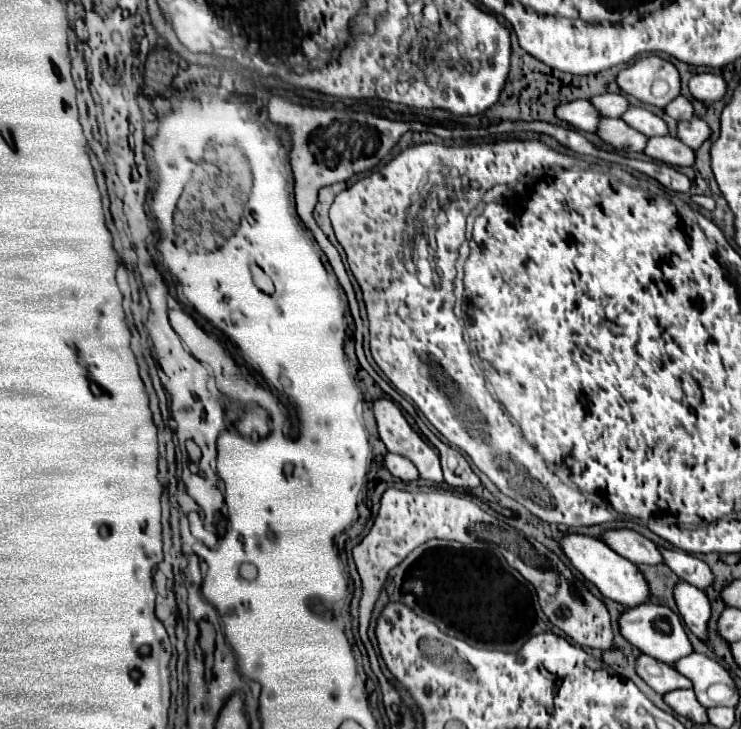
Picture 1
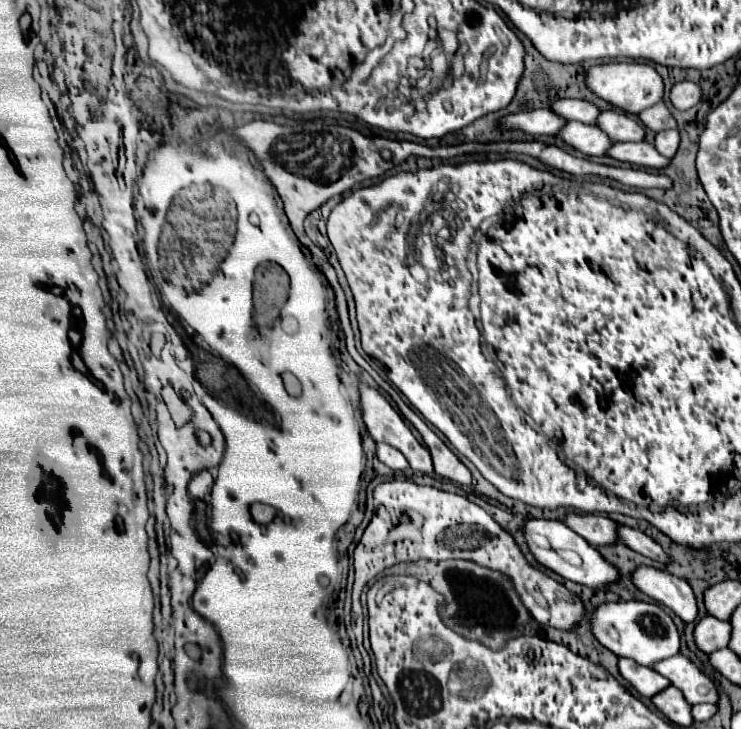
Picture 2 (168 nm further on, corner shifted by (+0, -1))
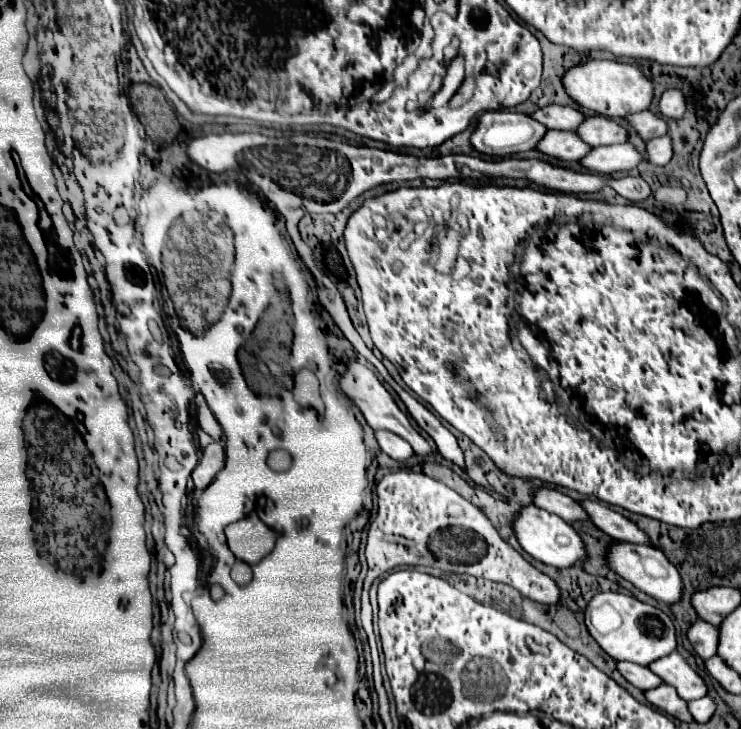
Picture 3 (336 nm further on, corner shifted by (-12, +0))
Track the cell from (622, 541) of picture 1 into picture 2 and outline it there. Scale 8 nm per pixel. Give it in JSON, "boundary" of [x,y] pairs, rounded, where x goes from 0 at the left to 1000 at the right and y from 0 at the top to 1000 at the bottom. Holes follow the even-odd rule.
{"boundary":[[[767,705],[761,719],[794,741],[802,752],[834,746],[834,719],[818,708],[804,705]]]}

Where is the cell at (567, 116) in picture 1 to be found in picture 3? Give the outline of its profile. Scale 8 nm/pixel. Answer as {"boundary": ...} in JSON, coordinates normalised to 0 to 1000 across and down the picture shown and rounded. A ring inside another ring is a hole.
{"boundary":[[[659,152],[645,160],[642,177],[634,185],[634,199],[640,207],[661,213],[661,215],[688,215],[696,210],[707,210],[723,202],[723,193],[737,182],[734,171],[723,171],[718,160],[696,152]]]}

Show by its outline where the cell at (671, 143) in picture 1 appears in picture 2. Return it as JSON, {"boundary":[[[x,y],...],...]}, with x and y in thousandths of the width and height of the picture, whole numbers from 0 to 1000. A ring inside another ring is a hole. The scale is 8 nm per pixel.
{"boundary":[[[845,195],[845,198],[831,198],[823,209],[826,217],[839,219],[839,222],[850,222],[858,228],[869,228],[869,230],[899,230],[907,217],[896,217],[883,198],[874,195]]]}

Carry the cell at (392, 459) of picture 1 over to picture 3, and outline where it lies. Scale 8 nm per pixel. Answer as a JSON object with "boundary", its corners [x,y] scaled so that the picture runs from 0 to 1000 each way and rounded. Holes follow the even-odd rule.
{"boundary":[[[507,588],[505,597],[507,597],[507,605],[510,605],[513,616],[516,616],[521,624],[526,624],[529,630],[534,630],[534,632],[548,632],[548,630],[553,630],[553,627],[559,624],[553,608],[548,608],[548,605],[545,605],[543,599],[537,599],[534,594],[518,591],[518,588]]]}

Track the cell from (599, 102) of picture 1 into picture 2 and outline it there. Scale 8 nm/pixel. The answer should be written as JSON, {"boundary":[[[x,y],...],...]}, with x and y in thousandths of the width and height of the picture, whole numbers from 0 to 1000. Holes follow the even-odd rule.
{"boundary":[[[750,137],[745,145],[745,151],[750,151],[756,159],[761,159],[764,165],[780,165],[788,170],[804,170],[804,162],[810,159],[810,148],[794,137]]]}

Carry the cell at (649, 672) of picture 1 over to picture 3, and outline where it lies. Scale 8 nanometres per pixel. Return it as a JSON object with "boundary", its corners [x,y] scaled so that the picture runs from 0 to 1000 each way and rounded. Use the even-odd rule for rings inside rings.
{"boundary":[[[837,907],[831,909],[831,918],[837,920],[837,926],[850,934],[856,942],[872,948],[872,945],[880,945],[891,937],[891,931],[872,915],[866,912],[858,912],[858,909],[848,909],[848,907]]]}

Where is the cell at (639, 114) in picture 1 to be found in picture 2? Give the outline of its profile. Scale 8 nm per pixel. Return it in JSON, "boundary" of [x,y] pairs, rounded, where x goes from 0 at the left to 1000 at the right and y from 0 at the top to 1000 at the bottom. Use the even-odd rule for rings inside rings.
{"boundary":[[[831,151],[812,154],[804,170],[818,178],[818,184],[826,187],[831,195],[866,195],[872,187],[872,176],[866,167],[861,167],[850,156]]]}

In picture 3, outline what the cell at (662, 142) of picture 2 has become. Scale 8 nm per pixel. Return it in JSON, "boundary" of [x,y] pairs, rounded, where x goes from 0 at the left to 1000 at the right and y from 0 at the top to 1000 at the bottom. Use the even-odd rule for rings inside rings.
{"boundary":[[[901,185],[872,193],[872,218],[880,226],[896,229],[907,218],[907,193]]]}

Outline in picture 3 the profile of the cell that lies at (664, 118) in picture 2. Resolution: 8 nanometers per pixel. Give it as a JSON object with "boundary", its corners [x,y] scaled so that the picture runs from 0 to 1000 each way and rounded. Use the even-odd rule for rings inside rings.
{"boundary":[[[880,152],[853,155],[853,158],[845,160],[845,166],[848,166],[850,177],[853,177],[856,182],[861,182],[864,191],[869,191],[869,193],[883,191],[883,188],[893,188],[893,185],[901,182],[899,166],[896,166],[891,158],[880,155]]]}

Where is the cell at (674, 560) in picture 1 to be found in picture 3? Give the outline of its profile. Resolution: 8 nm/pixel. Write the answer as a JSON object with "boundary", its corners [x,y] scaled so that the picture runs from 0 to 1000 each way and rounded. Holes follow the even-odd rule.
{"boundary":[[[788,684],[783,687],[785,698],[794,704],[796,717],[802,717],[807,726],[812,726],[818,734],[823,734],[826,739],[834,742],[850,742],[850,745],[866,745],[866,748],[877,748],[874,734],[861,726],[853,715],[848,715],[845,709],[839,709],[837,704],[821,698],[818,693],[812,693],[810,687],[799,687],[799,684]]]}

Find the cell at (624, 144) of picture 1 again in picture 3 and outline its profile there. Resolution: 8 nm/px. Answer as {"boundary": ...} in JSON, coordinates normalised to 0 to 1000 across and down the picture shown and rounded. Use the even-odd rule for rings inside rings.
{"boundary":[[[737,180],[723,199],[723,207],[756,221],[777,221],[796,204],[799,202],[788,199],[788,193],[783,193],[775,180]]]}

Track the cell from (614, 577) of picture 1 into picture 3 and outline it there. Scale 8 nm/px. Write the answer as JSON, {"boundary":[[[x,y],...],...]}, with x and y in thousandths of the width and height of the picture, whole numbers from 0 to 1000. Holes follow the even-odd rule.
{"boundary":[[[723,693],[704,695],[691,715],[691,726],[696,731],[702,750],[710,759],[715,759],[721,767],[726,767],[737,775],[761,781],[761,778],[772,778],[777,772],[785,772],[791,764],[788,745],[785,745],[783,734],[777,734],[777,728],[761,712],[756,712],[753,706],[745,706],[745,704],[723,695]]]}

